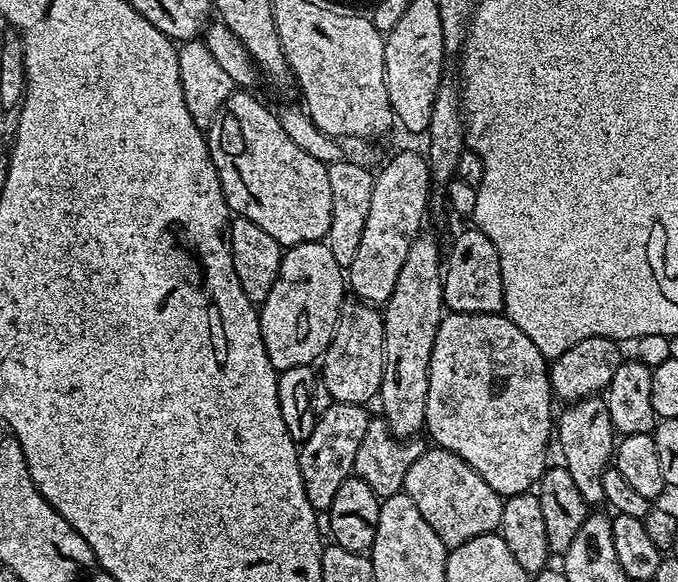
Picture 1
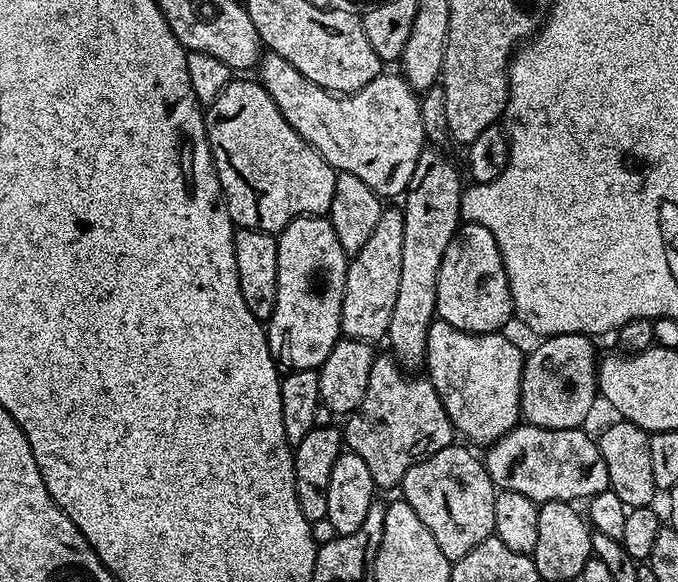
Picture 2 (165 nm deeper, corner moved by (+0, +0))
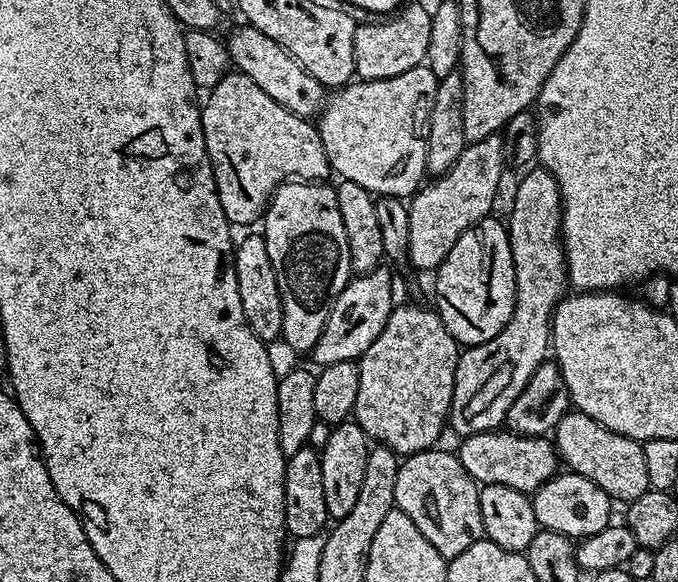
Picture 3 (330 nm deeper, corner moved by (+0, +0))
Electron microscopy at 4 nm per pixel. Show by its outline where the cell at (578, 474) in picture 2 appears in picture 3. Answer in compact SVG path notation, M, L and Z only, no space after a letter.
M493 430L470 434L459 443L458 455L466 474L481 486L501 484L531 494L557 475L562 464L555 443L544 436L518 436L509 430Z

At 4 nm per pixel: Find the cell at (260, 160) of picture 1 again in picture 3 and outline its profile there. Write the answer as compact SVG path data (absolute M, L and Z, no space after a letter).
M232 70L207 93L208 101L203 101L200 110L200 121L204 131L204 141L208 157L214 170L216 193L222 202L222 210L226 214L229 225L252 224L261 219L272 195L285 182L295 179L305 182L324 182L329 179L330 169L326 150L322 146L319 127L311 119L286 110L286 106L278 106L266 90L262 90L250 78L241 72Z

